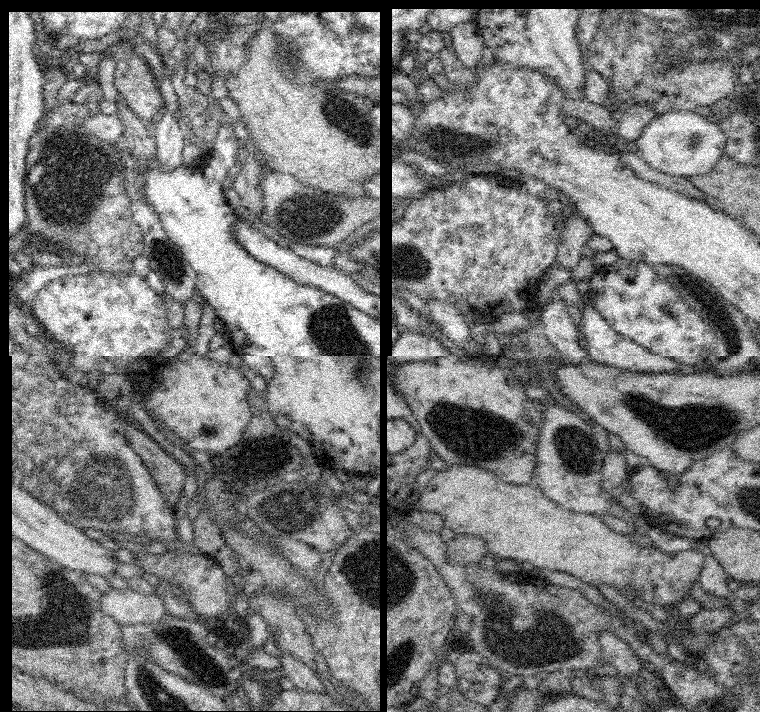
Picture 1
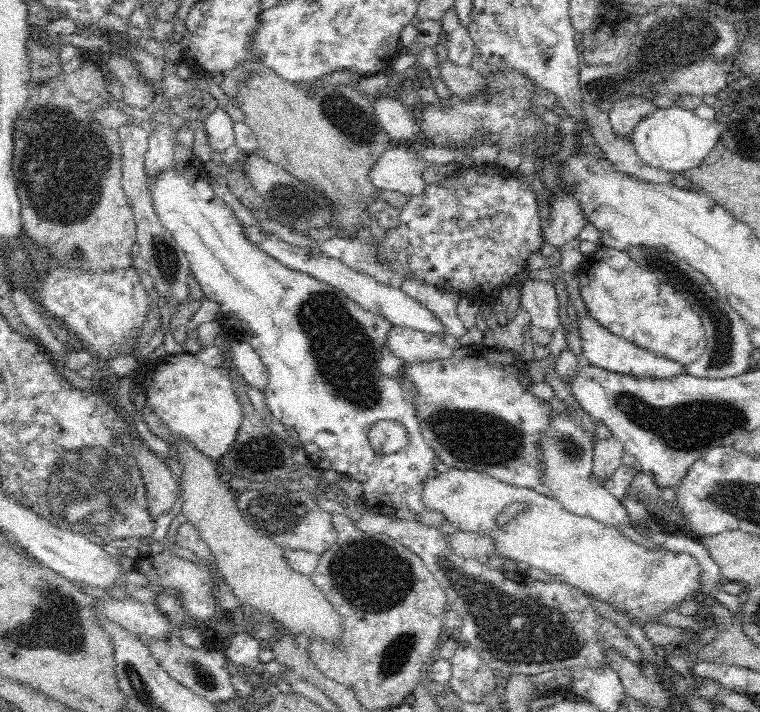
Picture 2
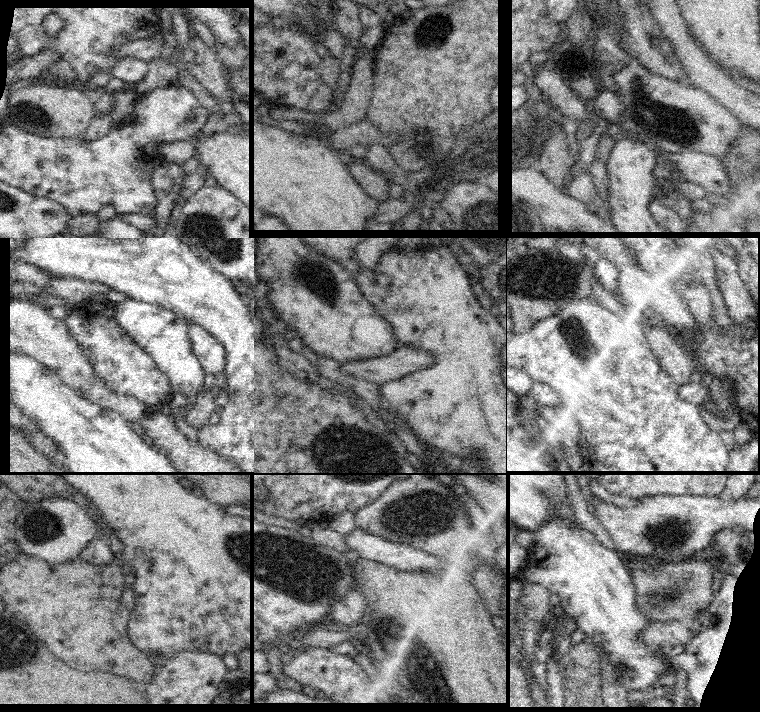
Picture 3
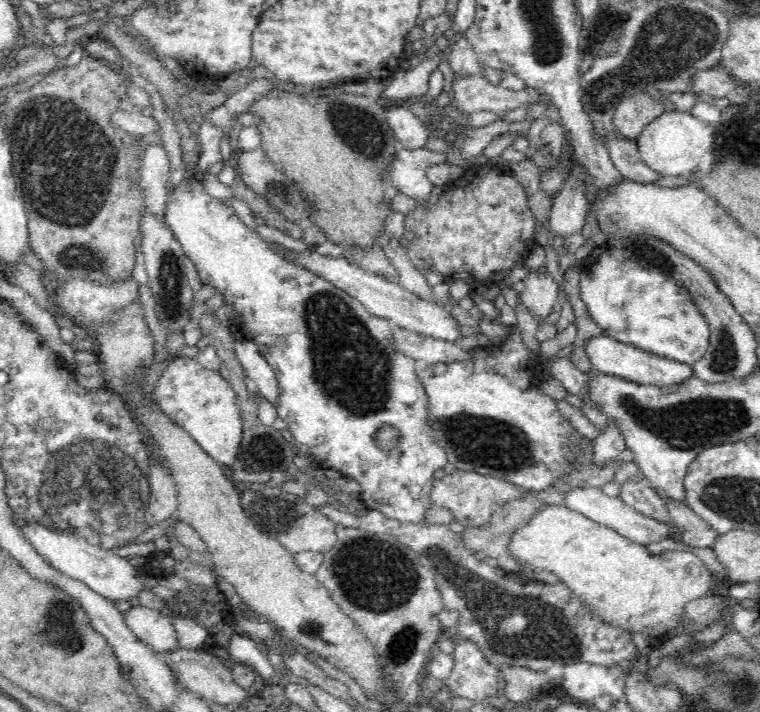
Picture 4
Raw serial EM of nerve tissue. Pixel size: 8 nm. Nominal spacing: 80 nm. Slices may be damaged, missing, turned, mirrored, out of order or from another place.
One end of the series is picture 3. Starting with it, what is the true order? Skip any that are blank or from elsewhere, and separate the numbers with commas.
3, 1, 2, 4

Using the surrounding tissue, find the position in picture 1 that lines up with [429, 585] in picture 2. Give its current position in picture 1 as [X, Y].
[435, 585]

